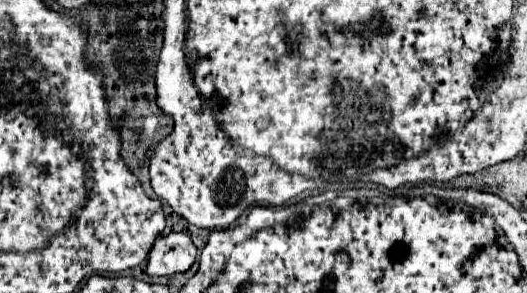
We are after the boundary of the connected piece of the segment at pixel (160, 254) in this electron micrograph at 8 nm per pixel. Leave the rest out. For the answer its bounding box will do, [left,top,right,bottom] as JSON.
[147,233,197,275]

